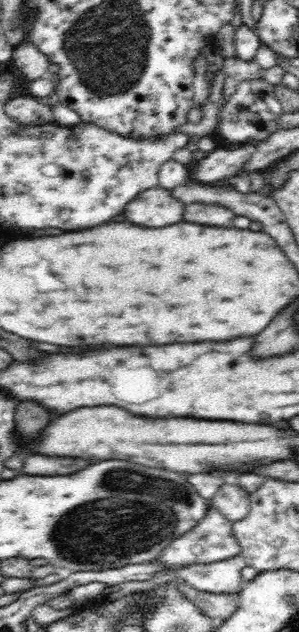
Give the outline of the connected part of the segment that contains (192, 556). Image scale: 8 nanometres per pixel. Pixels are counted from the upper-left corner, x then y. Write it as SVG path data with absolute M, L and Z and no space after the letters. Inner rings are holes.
M208 501L208 513L201 520L199 529L192 529L187 535L176 537L166 549L153 560L154 564L163 565L169 569L184 569L190 565L208 565L222 562L240 554L240 546L233 535L233 521L222 516L222 513Z

